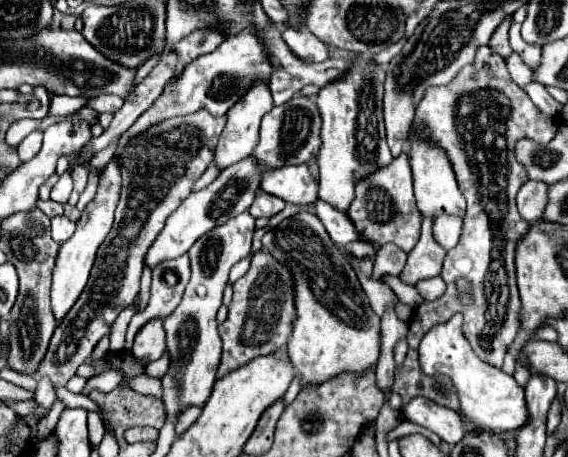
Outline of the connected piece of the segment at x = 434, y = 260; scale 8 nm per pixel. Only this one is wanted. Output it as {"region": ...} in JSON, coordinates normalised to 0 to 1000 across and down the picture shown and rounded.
{"region":[[[741,473],[741,521],[724,547],[717,578],[702,604],[713,621],[731,626],[738,613],[776,600],[787,551],[762,521],[762,481],[766,473]]]}

